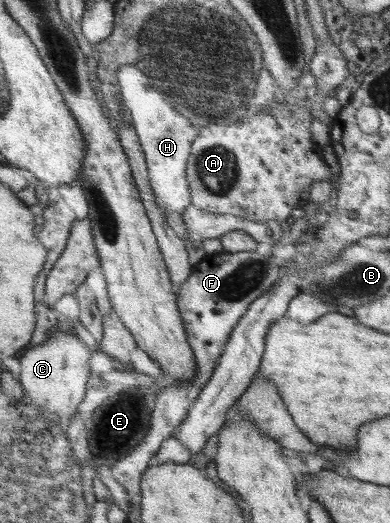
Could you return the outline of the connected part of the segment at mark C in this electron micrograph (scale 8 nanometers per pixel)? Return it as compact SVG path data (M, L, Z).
M65 326L51 331L55 333L47 337L45 343L29 347L29 350L19 357L21 369L18 379L29 402L37 403L37 406L41 406L41 413L57 417L61 425L68 426L85 397L86 384L91 377L92 353L83 346L77 335L73 331L67 331Z

